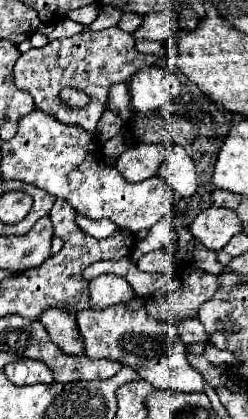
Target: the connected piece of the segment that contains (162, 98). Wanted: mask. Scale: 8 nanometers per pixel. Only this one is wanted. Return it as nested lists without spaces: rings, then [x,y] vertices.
[[[150,66],[138,70],[130,78],[128,92],[130,92],[132,110],[146,114],[150,110],[160,110],[168,102],[178,98],[180,82],[172,72],[160,66]]]

